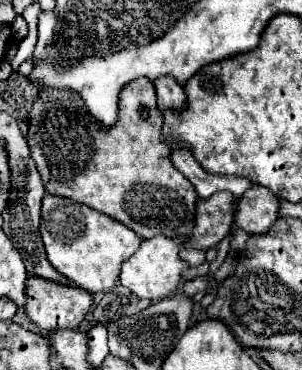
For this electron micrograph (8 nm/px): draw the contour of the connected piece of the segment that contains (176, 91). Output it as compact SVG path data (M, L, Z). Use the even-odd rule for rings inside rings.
M173 78L155 80L157 90L157 106L165 112L183 112L185 108L185 90Z

